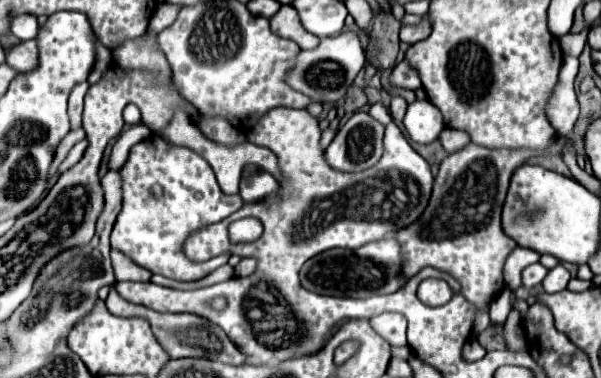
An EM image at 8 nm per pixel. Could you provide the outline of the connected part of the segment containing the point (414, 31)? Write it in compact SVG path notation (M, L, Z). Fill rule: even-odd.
M424 18L422 24L418 24L418 26L402 26L402 30L400 30L400 40L412 46L412 44L428 38L430 32L432 32L432 30L430 30L430 22L428 22L428 18Z

